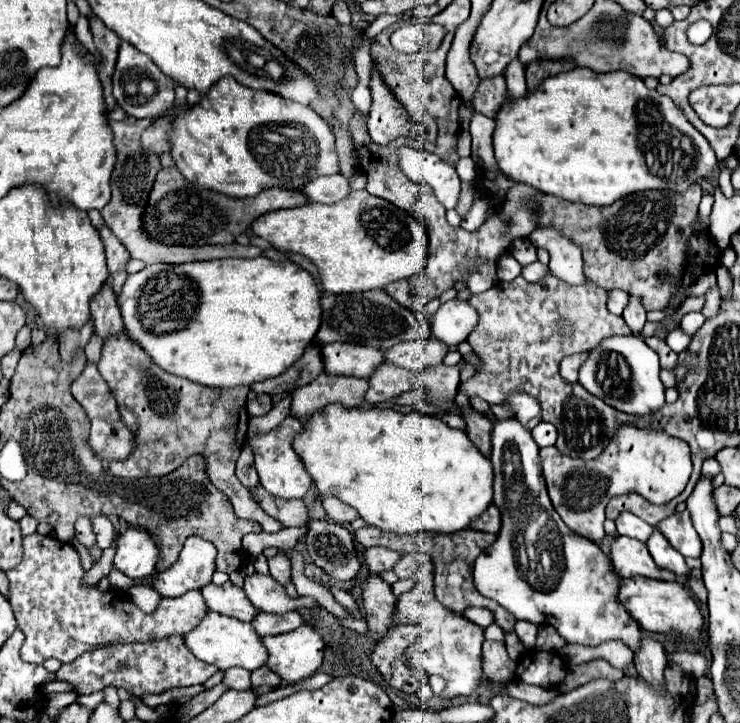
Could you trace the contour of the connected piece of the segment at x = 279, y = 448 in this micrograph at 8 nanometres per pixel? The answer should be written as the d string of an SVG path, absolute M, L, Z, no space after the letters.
M286 416L278 428L268 432L266 436L254 436L248 438L248 442L254 448L254 458L256 458L256 470L260 476L260 484L274 496L278 498L304 498L304 494L310 490L312 480L300 462L298 454L292 448L292 438L302 430L302 422L294 416Z

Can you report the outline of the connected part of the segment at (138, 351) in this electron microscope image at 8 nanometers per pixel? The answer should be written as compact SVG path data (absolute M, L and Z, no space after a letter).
M126 330L118 336L108 336L102 346L98 370L114 392L122 420L134 428L136 446L124 462L110 462L110 472L120 478L166 476L182 466L192 454L202 454L206 462L208 480L224 492L234 506L238 518L254 520L264 532L280 532L284 526L258 506L248 488L236 478L234 468L238 454L246 442L248 410L246 396L250 388L206 388L192 380L174 376L156 366L144 348L130 340Z

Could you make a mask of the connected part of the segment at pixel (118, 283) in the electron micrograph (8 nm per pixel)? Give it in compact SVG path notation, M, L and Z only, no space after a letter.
M100 228L100 238L106 248L106 260L108 260L108 272L112 278L112 288L114 288L114 294L118 296L128 278L126 264L130 260L130 252L124 248L124 244L120 244L120 240L108 228Z

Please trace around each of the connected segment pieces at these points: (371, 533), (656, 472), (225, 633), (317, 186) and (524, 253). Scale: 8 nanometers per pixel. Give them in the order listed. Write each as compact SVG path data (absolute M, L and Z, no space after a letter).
M366 526L362 530L356 530L356 540L364 546L364 548L372 548L372 546L384 546L384 548L390 548L390 550L398 550L398 552L426 552L432 556L434 560L434 588L436 588L436 598L450 610L458 612L458 610L466 610L470 606L484 606L488 610L494 612L494 618L496 618L496 624L508 632L508 630L514 630L514 616L502 608L496 600L488 600L484 598L476 588L474 588L474 582L472 582L472 568L474 568L474 560L478 558L478 554L488 548L494 540L496 540L496 534L486 534L486 532L478 532L478 530L470 530L470 528L464 528L462 532L452 532L452 534L438 534L438 532L418 532L418 534L412 534L412 536L398 536L398 534L392 534L392 532L382 532L380 528L374 528L374 526Z
M622 426L612 438L604 454L596 460L584 460L562 456L556 448L542 448L542 466L548 484L550 500L570 530L592 540L604 538L604 508L608 500L620 494L638 492L652 504L666 504L676 498L684 488L692 472L690 448L684 440L666 436L662 430L640 430L634 426Z
M208 612L206 620L202 620L202 624L198 628L194 628L194 632L188 632L184 636L184 640L196 658L204 660L206 664L214 664L220 670L240 666L240 668L246 668L252 672L252 670L262 668L268 658L268 650L262 644L262 638L252 628L252 624L234 620L230 616L222 616L216 612Z
M342 174L314 178L302 188L302 192L308 196L310 202L334 204L350 194L350 180Z
M518 238L512 242L512 254L516 256L516 260L526 266L526 264L532 264L538 260L536 256L536 248L530 244L528 238Z

